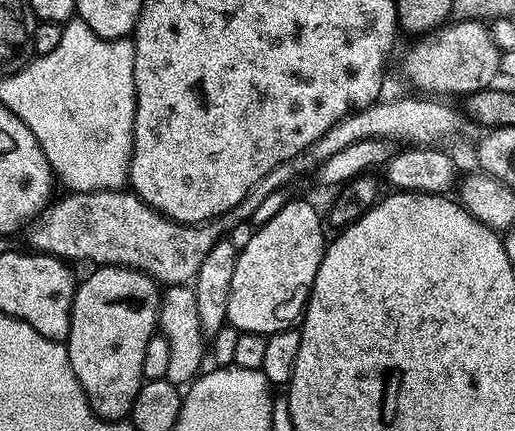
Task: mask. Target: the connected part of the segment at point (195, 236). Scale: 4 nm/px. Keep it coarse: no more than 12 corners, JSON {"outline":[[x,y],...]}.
{"outline":[[428,96],[351,111],[206,223],[130,190],[73,191],[29,223],[29,247],[187,285],[228,229],[342,148],[422,148],[461,122]]}

